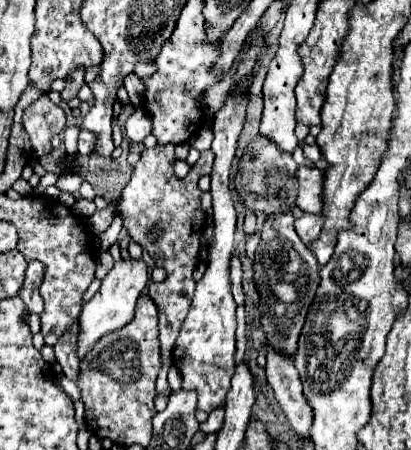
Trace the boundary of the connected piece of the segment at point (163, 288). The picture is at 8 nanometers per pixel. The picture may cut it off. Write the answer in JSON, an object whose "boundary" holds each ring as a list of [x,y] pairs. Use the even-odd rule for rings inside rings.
{"boundary":[[[157,144],[151,150],[145,150],[141,154],[141,160],[133,168],[133,176],[129,184],[125,186],[121,198],[117,200],[119,204],[119,216],[123,218],[123,226],[129,230],[131,240],[135,240],[139,246],[143,246],[151,258],[155,260],[157,266],[163,266],[167,270],[167,280],[159,284],[149,284],[149,298],[159,310],[159,340],[161,340],[161,374],[167,374],[171,368],[171,350],[173,342],[179,334],[181,322],[185,320],[185,314],[189,310],[189,302],[195,294],[195,280],[193,280],[193,270],[199,264],[199,244],[201,244],[201,232],[205,230],[205,212],[201,210],[201,190],[197,186],[199,178],[205,174],[211,174],[211,168],[193,168],[189,174],[179,180],[173,174],[173,164],[175,164],[175,144]]]}

